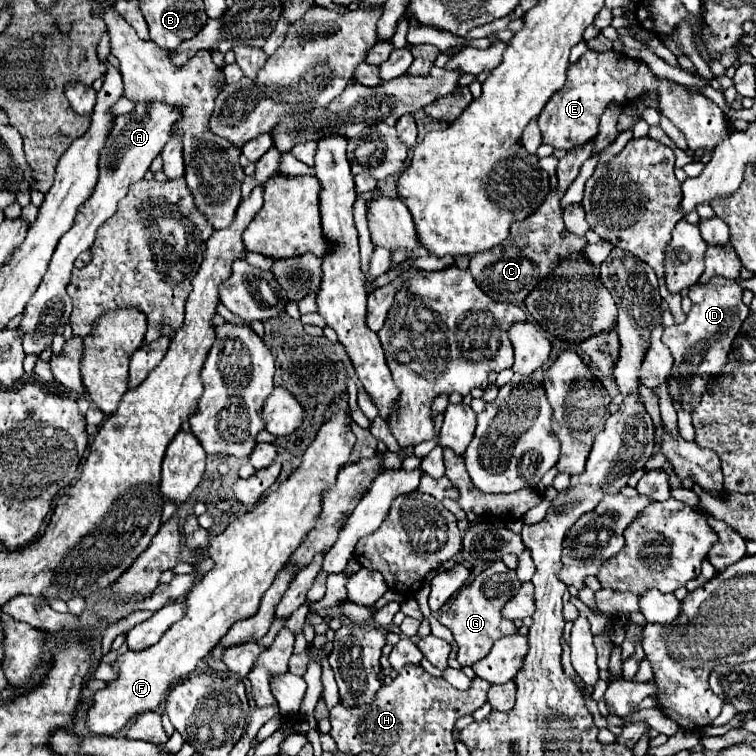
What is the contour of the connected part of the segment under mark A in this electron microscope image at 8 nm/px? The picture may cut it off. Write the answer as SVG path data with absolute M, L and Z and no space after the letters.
M154 102L154 106L136 106L136 110L132 114L124 114L124 116L116 118L114 130L110 132L106 148L100 154L98 184L96 184L92 196L80 206L74 226L60 238L60 242L54 250L54 256L48 264L48 272L44 274L38 290L34 292L34 298L28 302L28 306L22 314L18 332L24 334L22 344L24 344L26 354L40 354L46 346L52 344L54 336L60 330L64 330L70 310L72 310L70 296L66 294L66 282L70 280L74 260L78 258L80 252L92 248L98 226L102 226L108 218L114 216L116 204L120 198L126 196L128 186L132 182L138 182L144 178L152 160L160 154L162 146L170 140L170 130L176 120L178 120L178 110L170 110L170 106L158 104L158 102Z

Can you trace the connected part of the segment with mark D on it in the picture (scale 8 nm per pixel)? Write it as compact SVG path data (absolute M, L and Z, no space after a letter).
M716 278L708 284L690 286L692 308L682 324L664 328L662 342L670 348L674 356L674 368L688 368L688 374L672 374L668 378L668 394L672 400L680 400L682 410L694 410L702 398L702 394L724 378L722 368L728 364L728 354L732 350L732 342L750 314L748 306L742 302L742 282Z

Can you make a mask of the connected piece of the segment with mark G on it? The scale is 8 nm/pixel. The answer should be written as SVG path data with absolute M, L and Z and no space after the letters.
M500 560L492 562L482 574L474 578L474 582L458 592L454 602L446 612L442 612L440 622L454 634L454 640L458 644L458 662L462 667L472 666L480 658L487 656L494 644L494 640L514 634L516 626L508 620L502 620L500 610L510 600L512 594L518 594L522 582L516 576L516 570L506 568Z

